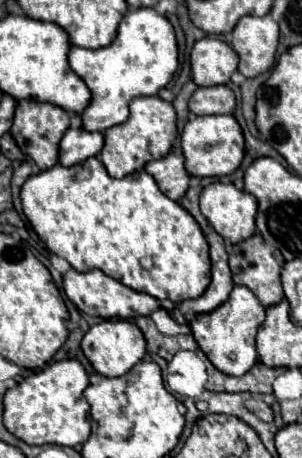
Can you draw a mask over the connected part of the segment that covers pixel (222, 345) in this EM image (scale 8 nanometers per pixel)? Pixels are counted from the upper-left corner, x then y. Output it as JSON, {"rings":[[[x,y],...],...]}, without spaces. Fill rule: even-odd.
{"rings":[[[234,286],[230,298],[222,306],[218,306],[208,314],[200,314],[196,320],[190,322],[190,328],[202,352],[220,372],[230,376],[242,376],[252,368],[252,364],[258,362],[254,340],[256,330],[262,322],[264,322],[264,306],[260,304],[260,300],[246,286]]]}

